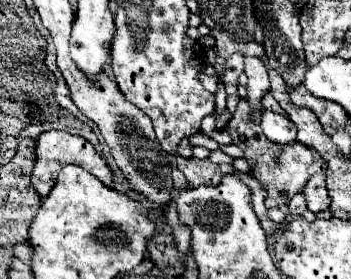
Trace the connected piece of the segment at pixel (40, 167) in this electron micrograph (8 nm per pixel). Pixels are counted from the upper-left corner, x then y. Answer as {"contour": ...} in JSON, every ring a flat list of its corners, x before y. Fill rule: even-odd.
{"contour":[[49,130,49,132,43,132,35,140,35,166,31,172,31,184,35,186,35,190,41,198,45,198,51,192,63,164,77,164,77,166,85,168,87,172,91,172,93,176,97,176,105,186,111,186,113,174,111,174,107,162,97,154,95,146,89,140,75,136,75,134,69,134,69,132,63,132,63,130]]}

